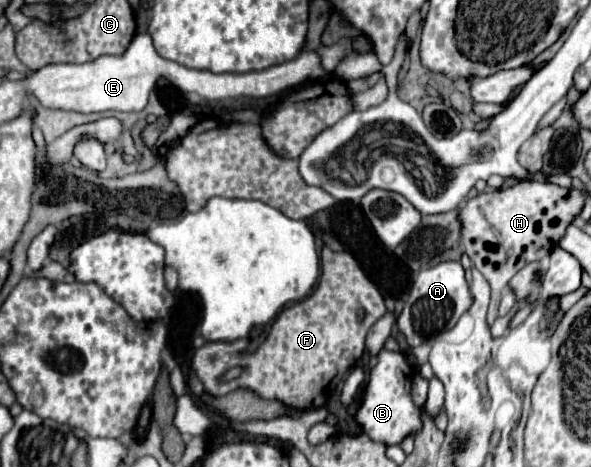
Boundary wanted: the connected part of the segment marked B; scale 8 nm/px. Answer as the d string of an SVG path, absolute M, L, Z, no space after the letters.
M382 349L378 353L378 363L376 367L370 371L370 379L364 391L364 401L356 413L356 421L362 425L364 433L372 439L372 441L382 441L384 445L400 445L408 435L416 435L422 429L422 409L418 409L410 397L410 387L412 387L412 377L414 377L414 369L410 367L410 363L406 361L406 357L400 351L388 351Z

